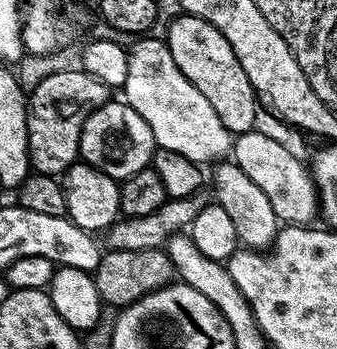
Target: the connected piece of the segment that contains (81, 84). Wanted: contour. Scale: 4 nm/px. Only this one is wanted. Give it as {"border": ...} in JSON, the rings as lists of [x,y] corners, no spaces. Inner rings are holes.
{"border":[[[55,71],[47,75],[32,91],[27,105],[29,161],[37,175],[61,177],[79,159],[81,129],[87,116],[109,101],[109,89],[88,71]]]}

